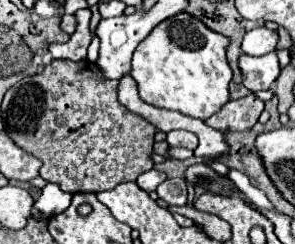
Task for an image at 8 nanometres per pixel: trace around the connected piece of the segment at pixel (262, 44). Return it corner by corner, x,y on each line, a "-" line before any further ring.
253,28
243,38
243,52
249,56
263,56
273,52
277,46
277,32
269,28

